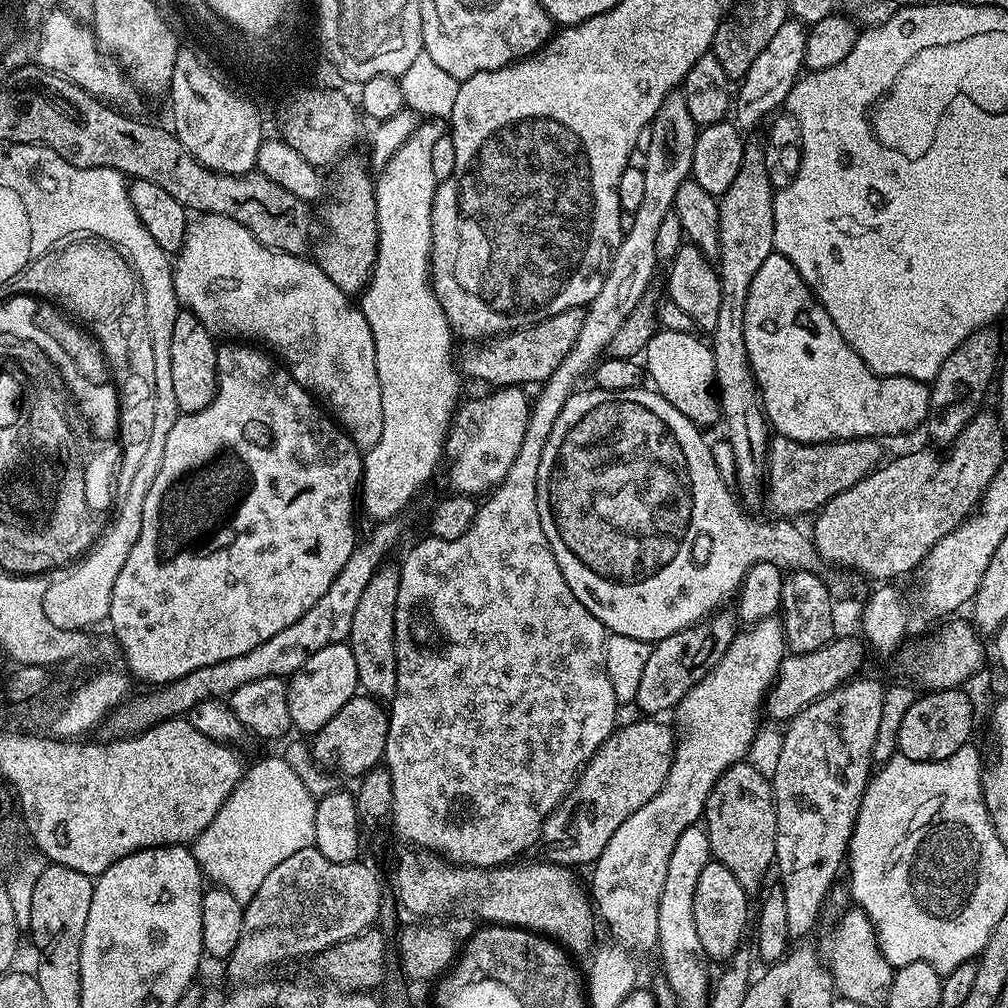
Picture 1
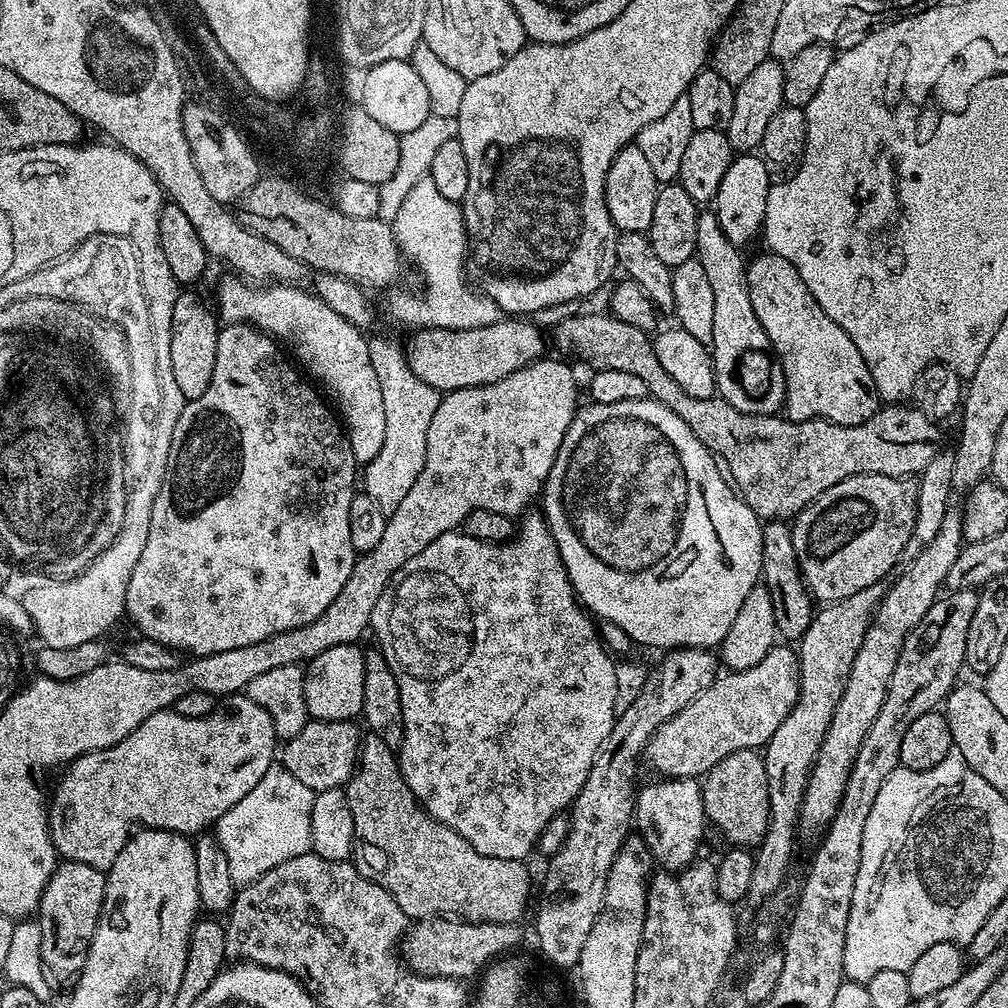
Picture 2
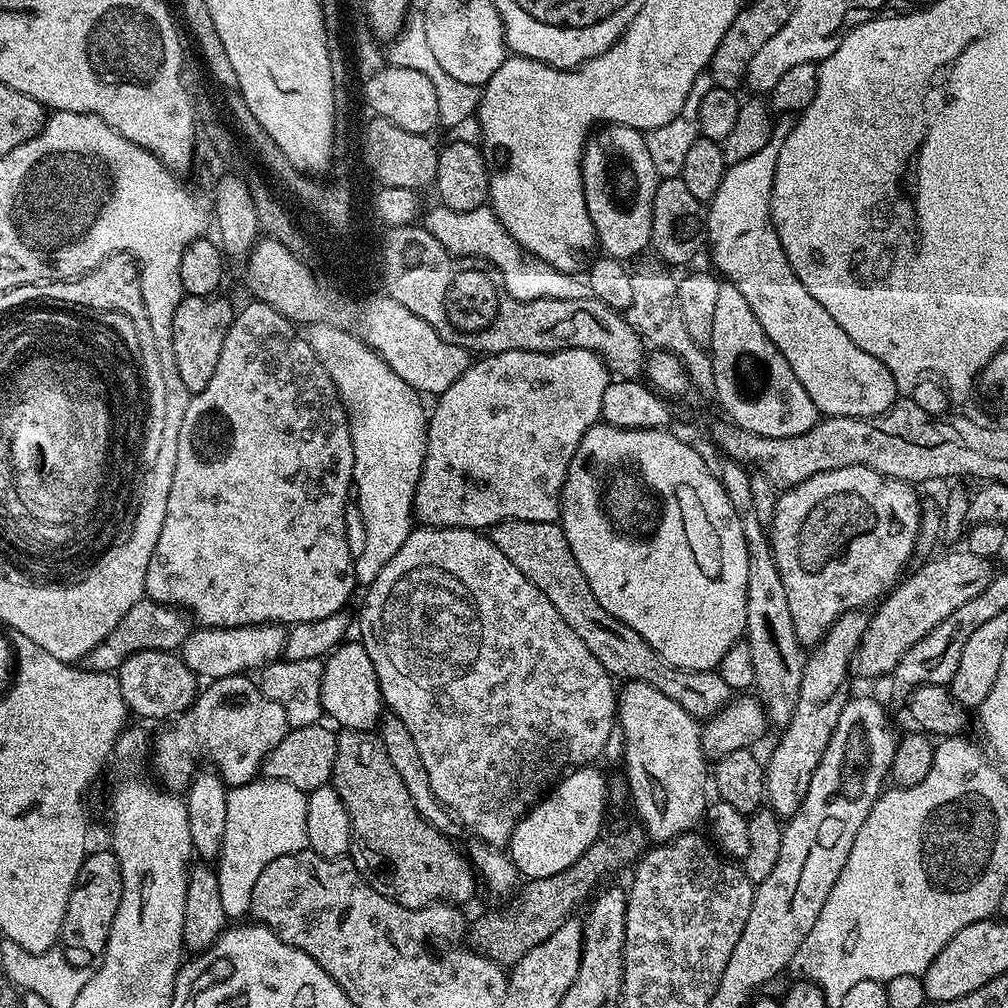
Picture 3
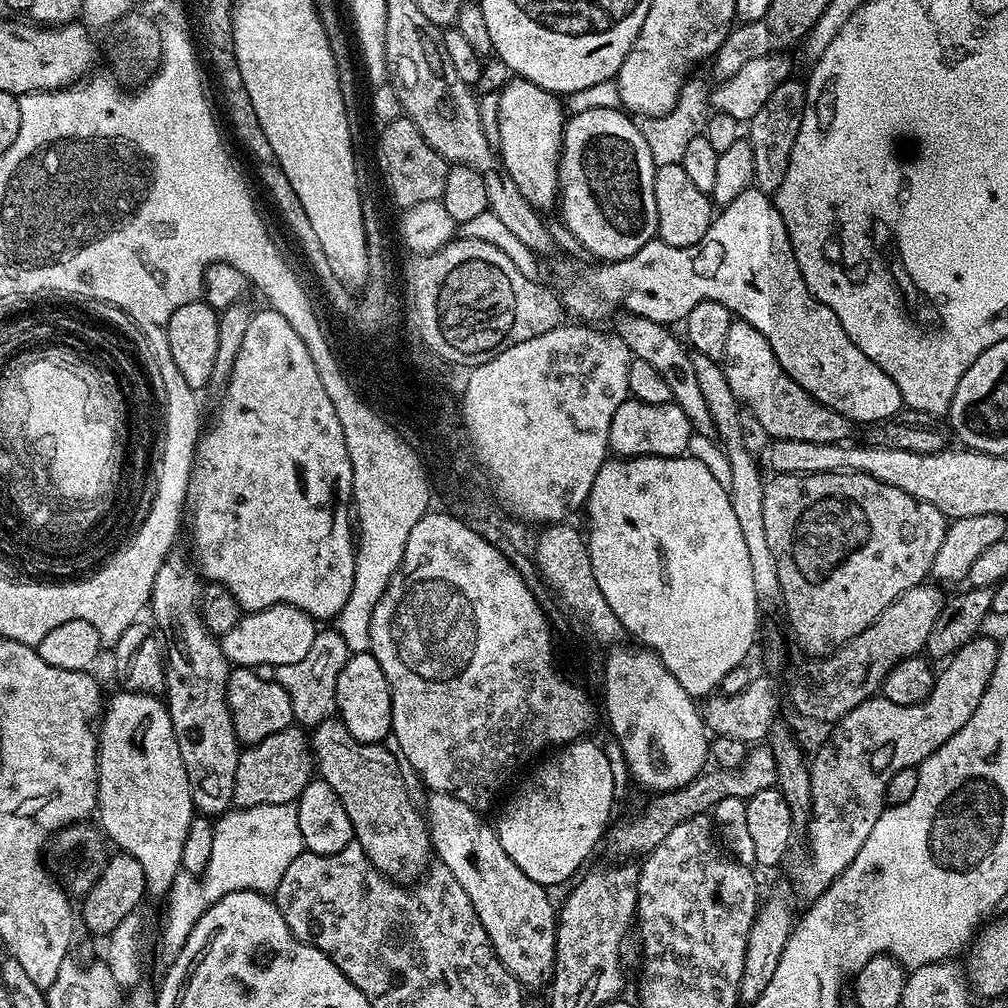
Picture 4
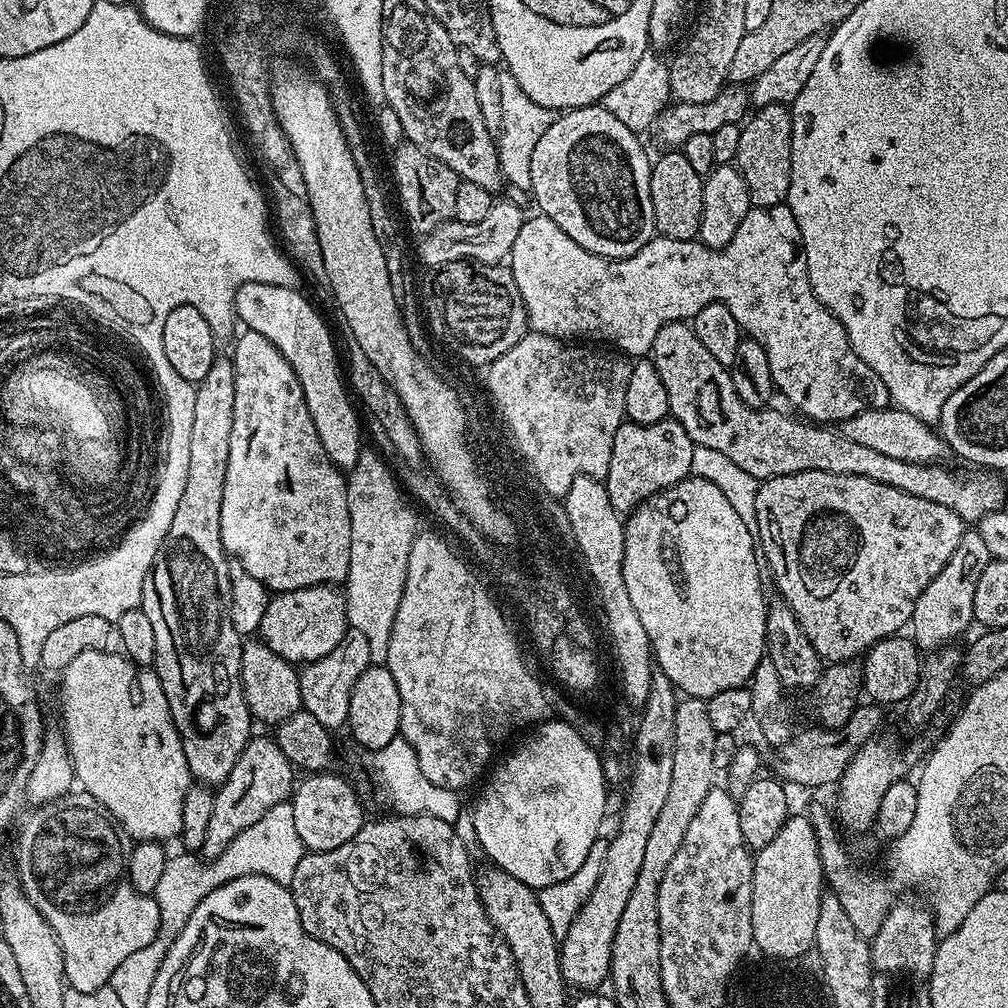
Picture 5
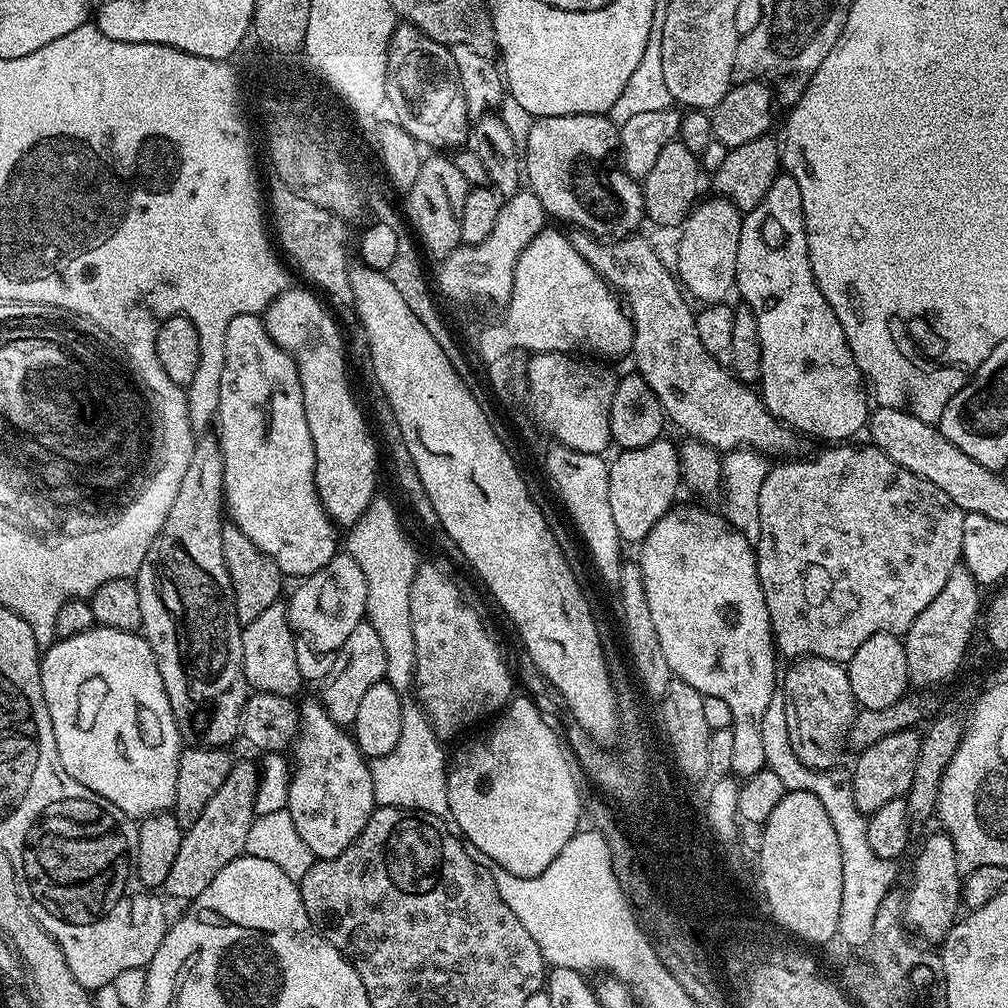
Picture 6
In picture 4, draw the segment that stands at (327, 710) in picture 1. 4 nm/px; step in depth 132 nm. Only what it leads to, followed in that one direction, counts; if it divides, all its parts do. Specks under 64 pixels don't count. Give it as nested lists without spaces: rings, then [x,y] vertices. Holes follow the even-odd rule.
[[[371,651],[351,653],[346,666],[342,666],[336,687],[336,711],[346,730],[350,730],[360,744],[378,744],[389,739],[392,730],[392,695],[386,674],[382,674],[382,666],[378,666],[378,658],[374,658]]]

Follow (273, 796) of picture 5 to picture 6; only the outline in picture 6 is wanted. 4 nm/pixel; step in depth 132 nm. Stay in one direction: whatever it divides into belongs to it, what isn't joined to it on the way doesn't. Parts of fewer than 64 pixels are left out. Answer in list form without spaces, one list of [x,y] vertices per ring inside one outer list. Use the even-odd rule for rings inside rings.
[[[237,759],[232,765],[230,774],[226,774],[226,782],[218,786],[214,798],[206,802],[206,810],[202,810],[202,818],[194,822],[194,826],[186,829],[182,838],[182,846],[178,846],[178,858],[174,858],[174,867],[166,874],[163,891],[169,892],[176,900],[191,902],[218,878],[218,870],[230,866],[239,856],[245,855],[246,834],[250,834],[250,826],[257,815],[255,810],[255,794],[260,780],[260,768],[248,760]]]

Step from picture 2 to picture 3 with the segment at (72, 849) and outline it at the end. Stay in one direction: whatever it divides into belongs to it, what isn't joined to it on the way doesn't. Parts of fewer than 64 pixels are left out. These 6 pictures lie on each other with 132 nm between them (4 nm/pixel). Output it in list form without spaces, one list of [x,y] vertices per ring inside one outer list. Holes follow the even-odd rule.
[[[248,674],[227,676],[205,683],[199,689],[196,701],[179,716],[169,719],[161,728],[164,729],[157,736],[151,737],[150,760],[156,763],[156,772],[164,779],[163,787],[177,794],[183,793],[192,783],[192,778],[198,771],[196,763],[199,760],[209,760],[212,763],[209,765],[220,773],[225,785],[237,788],[249,784],[261,775],[263,762],[270,750],[274,750],[274,746],[278,746],[278,742],[282,742],[282,738],[286,738],[290,730],[286,722],[286,710],[282,710],[278,702],[266,698],[259,683]]]

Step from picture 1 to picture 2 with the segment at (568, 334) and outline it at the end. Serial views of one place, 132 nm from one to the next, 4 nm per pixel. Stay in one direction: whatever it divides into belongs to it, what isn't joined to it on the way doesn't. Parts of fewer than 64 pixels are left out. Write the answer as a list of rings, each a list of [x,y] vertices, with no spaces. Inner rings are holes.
[[[498,318],[490,326],[478,326],[477,328],[422,328],[411,333],[412,345],[407,345],[406,355],[408,357],[408,365],[414,370],[414,374],[418,378],[422,378],[422,382],[429,384],[431,388],[435,388],[437,392],[441,394],[447,394],[450,392],[457,392],[463,388],[473,388],[474,386],[482,386],[483,384],[489,384],[490,382],[498,382],[502,378],[506,378],[510,374],[514,374],[518,370],[522,370],[526,366],[530,366],[534,361],[541,359],[545,355],[544,352],[544,340],[546,344],[546,336],[543,336],[541,325],[533,322],[528,318]]]

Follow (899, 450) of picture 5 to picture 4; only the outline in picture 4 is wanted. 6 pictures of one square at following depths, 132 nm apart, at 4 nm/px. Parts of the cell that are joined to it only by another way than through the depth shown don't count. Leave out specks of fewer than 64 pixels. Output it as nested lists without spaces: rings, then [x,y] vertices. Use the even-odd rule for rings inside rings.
[[[733,319],[726,334],[726,350],[722,367],[737,400],[745,409],[753,412],[762,427],[772,440],[793,440],[794,442],[822,442],[823,444],[839,444],[847,441],[854,429],[853,421],[838,414],[833,408],[827,408],[818,402],[786,370],[782,370],[782,362],[770,350],[770,342],[754,330],[746,321]]]

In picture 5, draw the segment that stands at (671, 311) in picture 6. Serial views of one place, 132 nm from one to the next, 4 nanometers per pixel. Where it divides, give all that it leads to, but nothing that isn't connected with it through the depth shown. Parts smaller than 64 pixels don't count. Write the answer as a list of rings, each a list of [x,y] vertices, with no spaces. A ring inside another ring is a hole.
[[[669,322],[658,330],[658,338],[654,338],[650,353],[652,364],[658,370],[658,378],[662,378],[662,386],[666,386],[666,398],[670,398],[668,407],[671,419],[678,421],[682,430],[690,434],[692,443],[697,449],[709,448],[709,453],[717,457],[735,462],[741,470],[746,470],[758,481],[770,478],[782,478],[786,474],[802,474],[806,470],[822,470],[826,474],[839,476],[861,476],[874,478],[874,482],[882,482],[882,486],[894,486],[894,490],[902,490],[906,494],[914,494],[914,498],[926,498],[926,502],[938,502],[938,506],[946,506],[958,514],[966,522],[979,522],[983,516],[991,512],[1001,511],[1004,504],[1004,484],[997,473],[992,470],[968,470],[972,472],[951,472],[943,468],[943,463],[919,464],[918,462],[901,462],[898,458],[886,458],[886,454],[877,454],[869,450],[846,434],[839,432],[834,426],[825,426],[819,422],[807,422],[795,415],[787,416],[779,412],[775,406],[751,408],[738,398],[731,382],[729,369],[694,334],[691,323]]]

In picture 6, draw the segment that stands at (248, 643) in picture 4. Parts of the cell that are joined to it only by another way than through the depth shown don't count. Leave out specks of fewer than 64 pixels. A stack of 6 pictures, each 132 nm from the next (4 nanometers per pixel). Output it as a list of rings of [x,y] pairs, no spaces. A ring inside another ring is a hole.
[[[338,554],[322,570],[303,577],[300,584],[286,600],[288,621],[297,633],[308,632],[308,636],[328,654],[335,653],[343,646],[346,638],[354,631],[354,626],[365,623],[366,617],[366,574],[362,574],[362,566],[354,562],[347,554]]]

